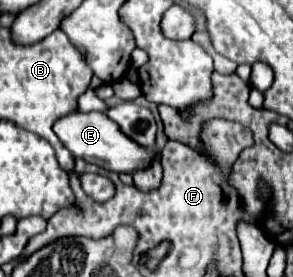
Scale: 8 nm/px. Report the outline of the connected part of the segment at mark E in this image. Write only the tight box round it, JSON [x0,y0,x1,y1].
[53,112,153,172]

